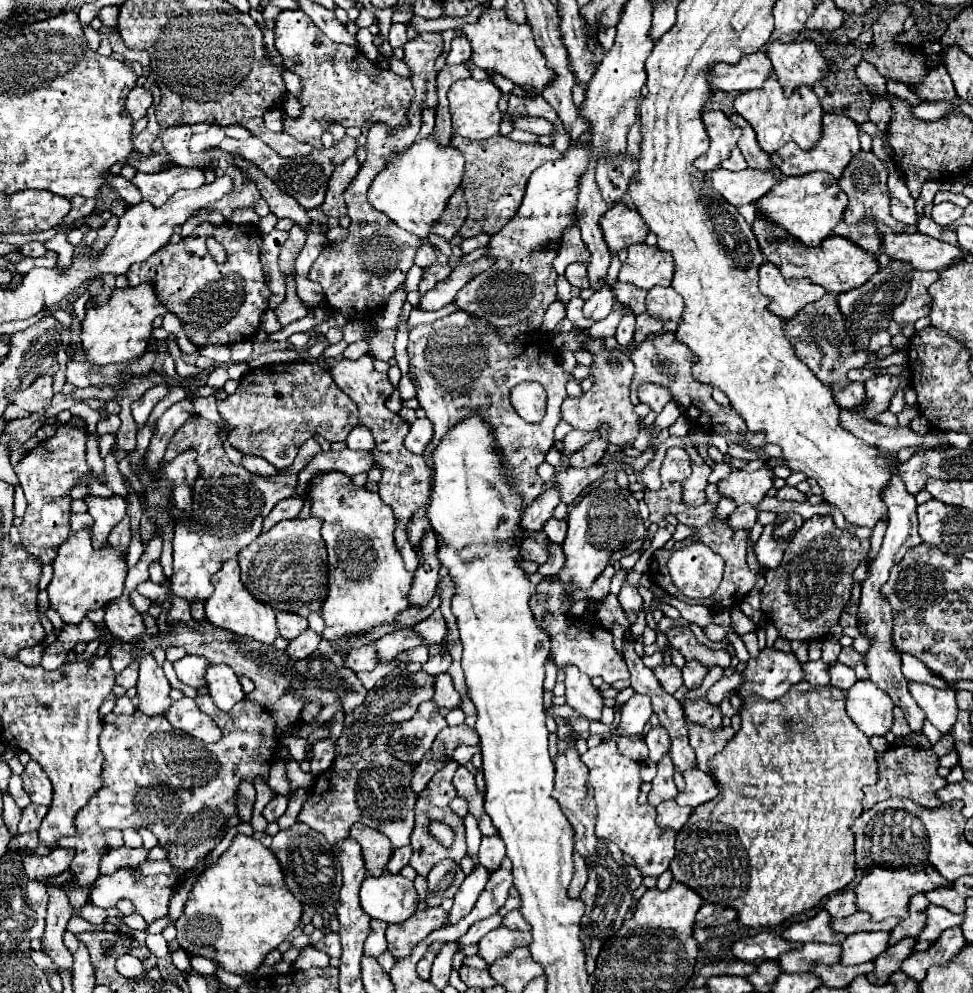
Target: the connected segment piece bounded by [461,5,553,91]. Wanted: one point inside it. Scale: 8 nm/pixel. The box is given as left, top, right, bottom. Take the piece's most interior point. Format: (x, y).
(499, 45)

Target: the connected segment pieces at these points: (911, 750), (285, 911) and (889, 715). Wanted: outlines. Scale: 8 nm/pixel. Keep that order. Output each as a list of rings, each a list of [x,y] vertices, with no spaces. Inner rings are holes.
[[[889,745],[887,751],[877,755],[879,763],[879,779],[875,785],[865,787],[865,799],[863,799],[863,809],[871,809],[875,803],[885,801],[889,797],[909,797],[917,805],[923,807],[937,807],[941,801],[937,799],[935,791],[947,785],[943,777],[937,775],[939,769],[939,757],[935,755],[933,749],[918,749],[907,745]]]
[[[243,833],[235,835],[231,847],[219,857],[219,863],[211,865],[195,883],[183,915],[175,923],[177,941],[189,953],[217,961],[225,971],[241,975],[255,971],[265,955],[277,949],[299,925],[301,925],[301,903],[293,897],[289,887],[285,887],[285,877],[281,875],[281,865],[269,847],[261,841],[247,837]]]
[[[857,681],[847,691],[847,715],[867,735],[885,735],[893,725],[893,701],[873,681]]]

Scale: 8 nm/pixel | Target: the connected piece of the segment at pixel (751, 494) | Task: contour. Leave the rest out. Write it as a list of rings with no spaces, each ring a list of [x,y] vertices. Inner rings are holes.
[[[763,465],[757,471],[733,469],[733,473],[721,479],[717,487],[723,497],[735,499],[737,505],[743,505],[743,503],[757,505],[773,487],[773,479],[775,479],[775,473],[769,465]]]

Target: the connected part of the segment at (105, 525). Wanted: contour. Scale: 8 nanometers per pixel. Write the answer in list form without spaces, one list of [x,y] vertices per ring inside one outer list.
[[[119,495],[111,497],[83,497],[89,507],[89,515],[93,517],[93,545],[103,547],[109,531],[125,517],[127,503]]]

